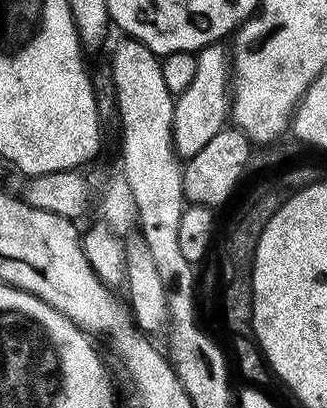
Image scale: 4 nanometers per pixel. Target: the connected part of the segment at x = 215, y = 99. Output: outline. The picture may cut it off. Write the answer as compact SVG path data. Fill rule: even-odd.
M223 44L205 45L196 53L196 70L190 87L175 98L172 107L172 146L181 158L198 155L230 117L230 53Z

